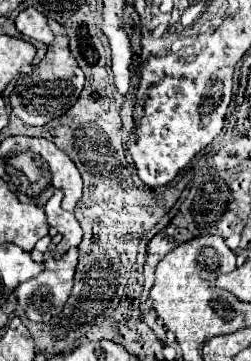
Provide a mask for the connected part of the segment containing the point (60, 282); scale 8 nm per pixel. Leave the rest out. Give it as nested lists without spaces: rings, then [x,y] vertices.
[[[54,237],[50,249],[44,253],[44,271],[38,277],[22,283],[16,289],[18,305],[24,309],[26,317],[30,321],[34,321],[34,323],[46,323],[52,317],[56,317],[60,313],[60,309],[66,305],[66,301],[68,301],[70,293],[72,293],[74,273],[76,273],[76,265],[78,265],[78,249],[70,249],[68,253],[64,253],[62,257],[58,257],[54,253],[54,247],[56,247],[58,241],[60,241],[60,237]]]

